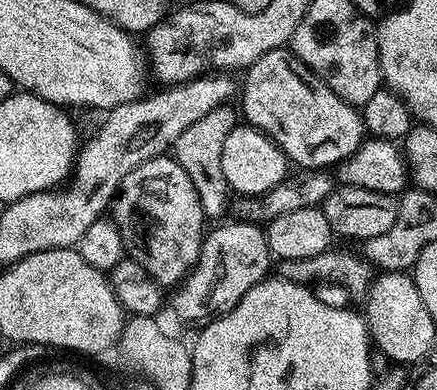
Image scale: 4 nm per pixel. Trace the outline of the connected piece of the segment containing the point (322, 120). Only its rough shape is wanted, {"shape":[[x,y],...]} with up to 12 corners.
{"shape":[[289,49],[245,68],[240,115],[298,169],[364,142],[345,103]]}

